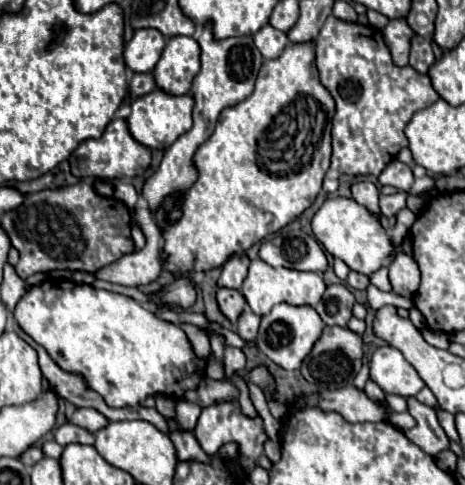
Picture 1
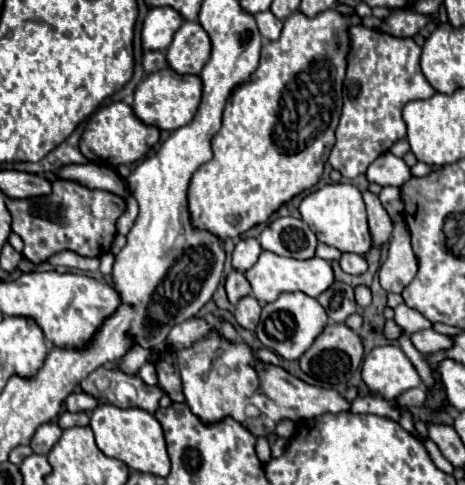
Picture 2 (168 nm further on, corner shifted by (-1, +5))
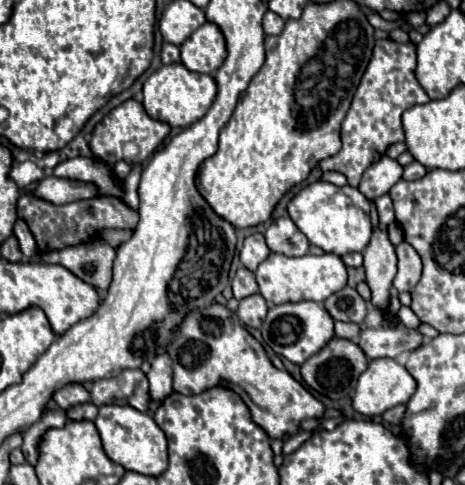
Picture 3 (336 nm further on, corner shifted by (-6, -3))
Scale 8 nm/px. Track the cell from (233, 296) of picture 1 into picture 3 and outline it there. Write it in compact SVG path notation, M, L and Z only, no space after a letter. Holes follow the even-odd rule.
M240 266L236 276L234 276L234 280L232 280L232 290L234 290L234 298L236 300L242 300L246 296L256 294L258 292L258 284L256 284L254 274L248 268Z

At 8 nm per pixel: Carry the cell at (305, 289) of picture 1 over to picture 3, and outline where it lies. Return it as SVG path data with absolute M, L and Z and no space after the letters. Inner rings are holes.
M270 254L254 272L260 294L266 298L270 306L284 304L284 302L300 302L300 300L312 300L312 302L324 302L334 292L342 290L348 282L348 272L340 256L336 254L304 254L288 258L284 254Z

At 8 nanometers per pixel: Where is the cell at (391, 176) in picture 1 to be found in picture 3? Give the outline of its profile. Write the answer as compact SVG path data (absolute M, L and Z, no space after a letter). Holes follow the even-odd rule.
M384 154L378 162L374 162L362 174L358 190L366 198L374 200L374 198L378 198L382 194L388 194L388 190L392 188L392 184L396 184L400 178L402 178L402 166L396 160L392 160L392 158L388 158Z

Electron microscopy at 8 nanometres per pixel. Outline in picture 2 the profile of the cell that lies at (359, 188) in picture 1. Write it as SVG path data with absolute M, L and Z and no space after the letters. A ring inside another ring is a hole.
M363 190L361 194L363 194L365 206L367 206L367 214L369 214L369 230L371 230L373 246L381 246L389 240L391 230L393 230L393 222L387 216L377 194L373 194L371 190Z

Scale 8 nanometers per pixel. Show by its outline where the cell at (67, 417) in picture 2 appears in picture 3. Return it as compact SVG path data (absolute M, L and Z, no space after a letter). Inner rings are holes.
M84 402L84 404L76 404L68 408L68 418L70 420L94 420L96 412L98 408L92 402Z

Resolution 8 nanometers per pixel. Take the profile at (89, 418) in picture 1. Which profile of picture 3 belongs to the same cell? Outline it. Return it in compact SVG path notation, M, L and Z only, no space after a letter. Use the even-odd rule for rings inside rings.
M66 384L62 388L58 388L52 396L56 400L56 404L64 410L68 410L70 406L74 404L82 404L82 402L88 402L90 400L90 394L88 390L82 386L82 384Z

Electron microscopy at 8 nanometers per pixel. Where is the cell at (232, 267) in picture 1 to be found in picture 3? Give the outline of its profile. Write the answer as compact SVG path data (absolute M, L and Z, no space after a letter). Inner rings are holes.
M256 232L256 234L252 234L252 236L248 236L248 238L244 240L244 248L242 248L242 252L240 252L240 260L242 260L242 264L244 264L248 270L254 272L254 270L258 268L258 264L268 258L268 254L270 254L270 248L266 246L264 236Z

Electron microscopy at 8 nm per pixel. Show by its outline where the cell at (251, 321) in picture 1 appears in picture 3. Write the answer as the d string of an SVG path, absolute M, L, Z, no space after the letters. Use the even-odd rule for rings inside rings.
M252 294L252 296L240 300L240 306L238 306L236 312L238 312L238 318L246 326L260 328L262 322L264 322L264 316L268 312L268 304L266 304L266 300L260 294Z

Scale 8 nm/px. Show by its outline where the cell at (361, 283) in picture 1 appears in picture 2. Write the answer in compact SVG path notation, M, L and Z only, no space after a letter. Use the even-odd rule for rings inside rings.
M343 254L339 260L343 272L353 274L353 276L361 276L367 272L367 260L363 256L355 256L355 254Z

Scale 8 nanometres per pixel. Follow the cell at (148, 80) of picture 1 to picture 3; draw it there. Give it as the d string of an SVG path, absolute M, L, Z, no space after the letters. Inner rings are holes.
M164 44L162 46L162 64L174 64L180 62L180 48L174 44Z

